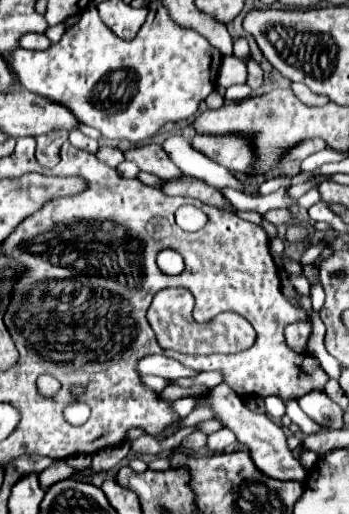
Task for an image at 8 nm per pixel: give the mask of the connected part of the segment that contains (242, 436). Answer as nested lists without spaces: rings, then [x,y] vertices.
[[[217,385],[213,389],[209,389],[203,395],[193,395],[195,397],[195,407],[209,407],[213,411],[213,419],[219,421],[223,427],[235,431],[235,437],[239,443],[243,443],[255,463],[255,467],[271,477],[271,479],[279,479],[279,481],[287,481],[287,479],[299,479],[305,481],[307,477],[307,469],[299,463],[299,459],[295,457],[295,453],[287,447],[285,443],[285,431],[275,425],[265,413],[255,413],[251,409],[245,407],[245,403],[235,395],[235,391],[227,385]]]

